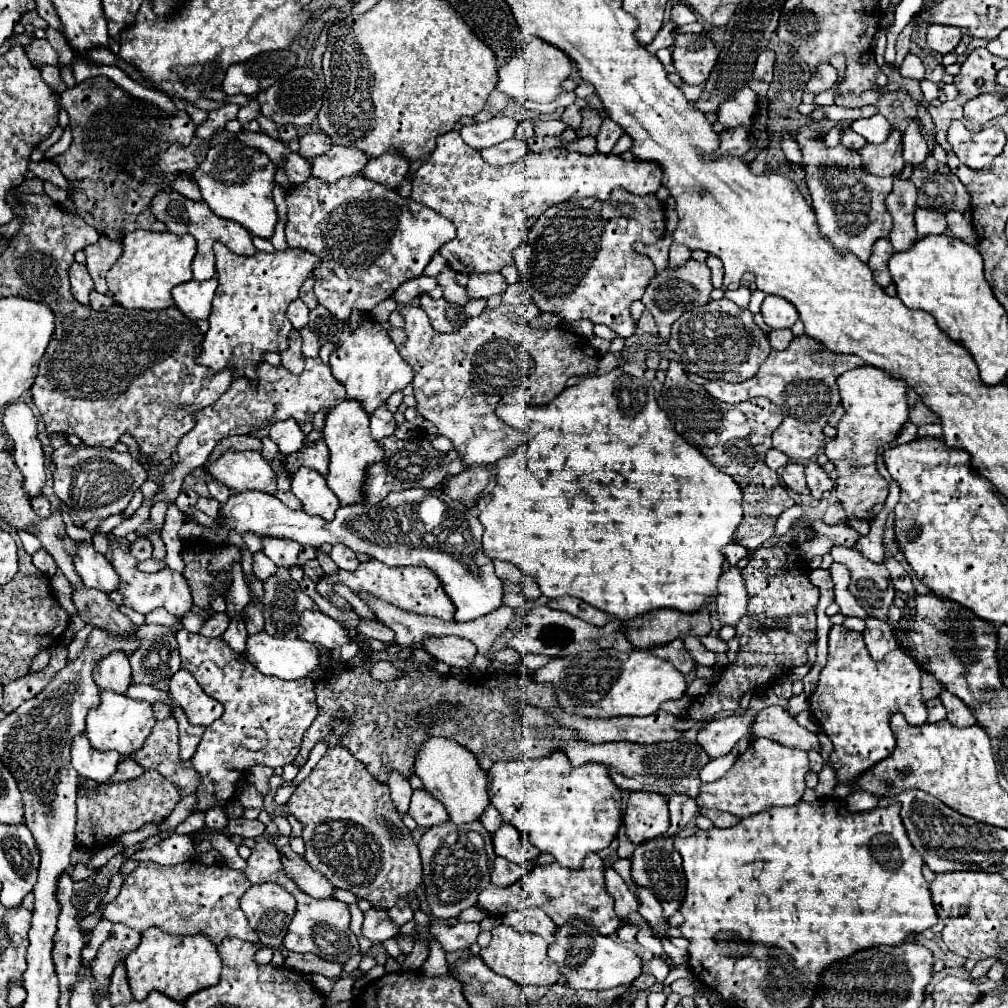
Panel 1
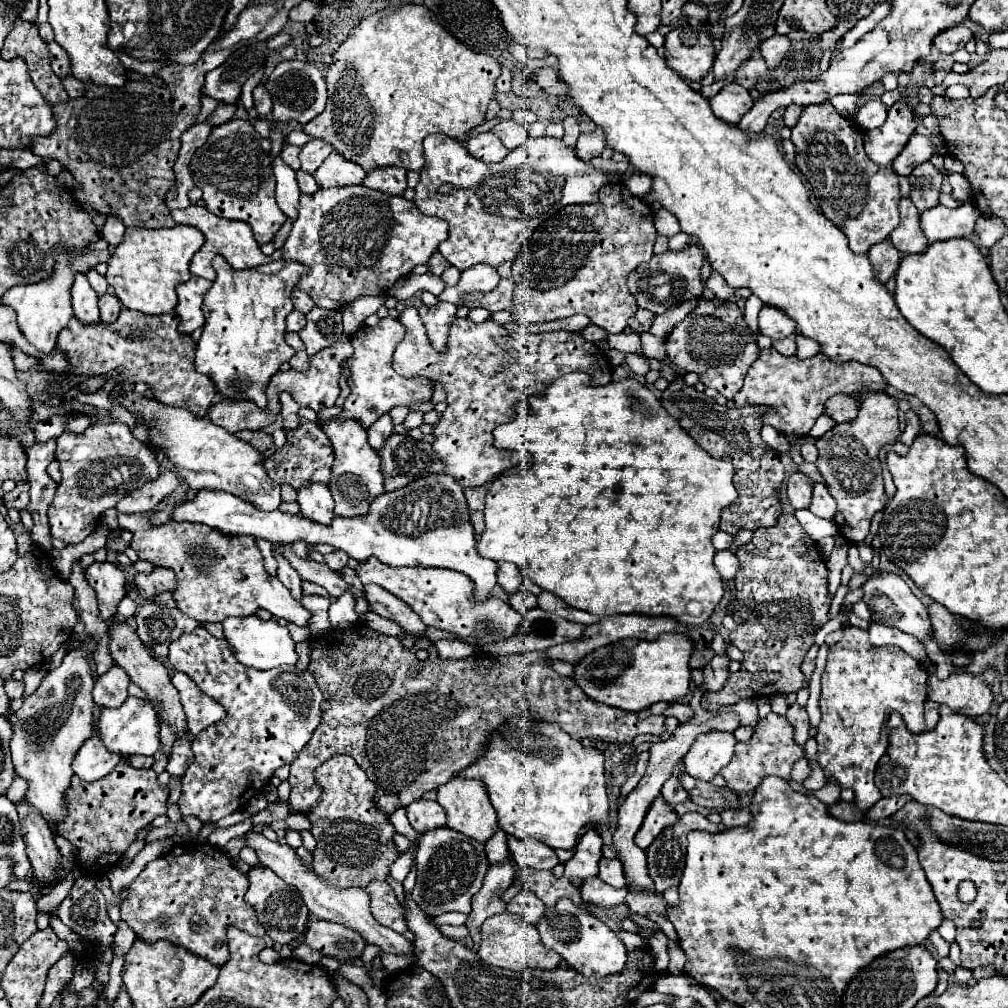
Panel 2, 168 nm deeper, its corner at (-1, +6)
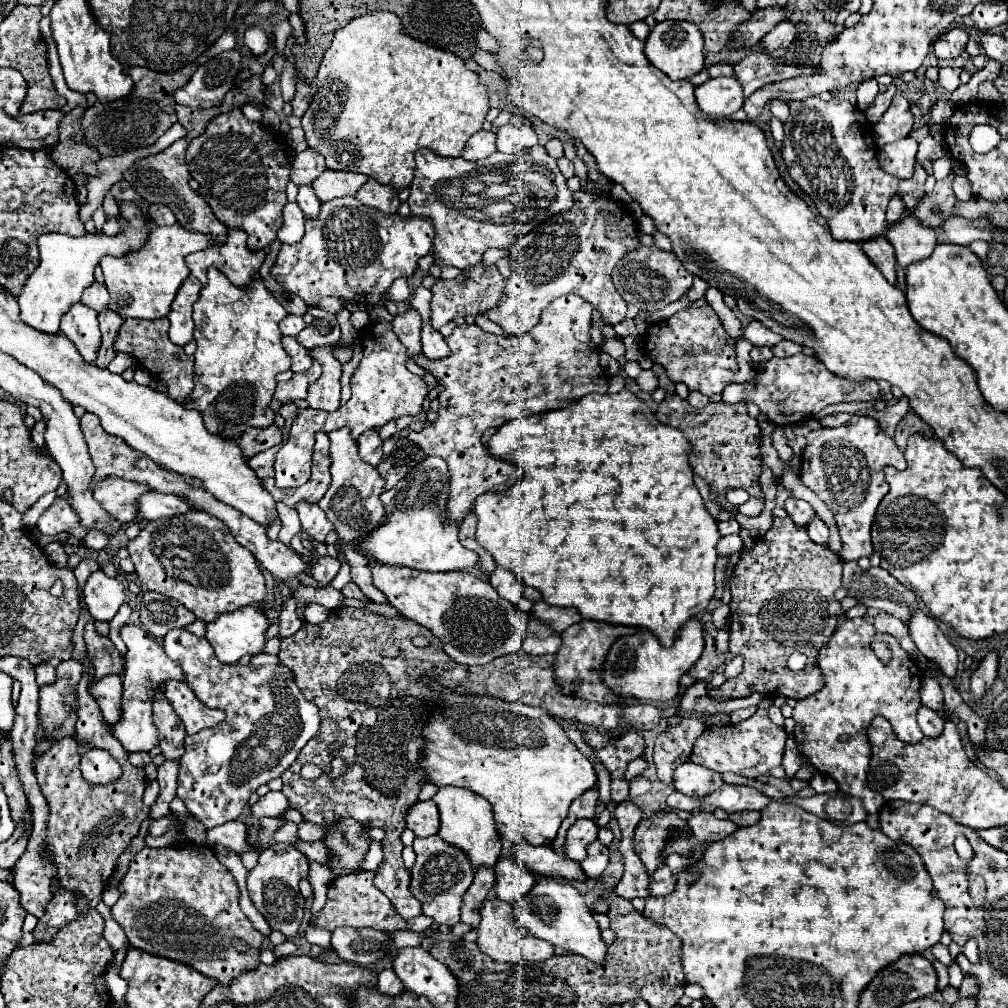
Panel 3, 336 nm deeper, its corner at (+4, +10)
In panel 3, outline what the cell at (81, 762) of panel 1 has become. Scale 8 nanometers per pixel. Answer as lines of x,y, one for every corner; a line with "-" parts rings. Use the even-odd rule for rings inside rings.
91,748
81,756
81,772
83,778
89,780
91,784
113,784
121,776
121,766
119,762
101,748

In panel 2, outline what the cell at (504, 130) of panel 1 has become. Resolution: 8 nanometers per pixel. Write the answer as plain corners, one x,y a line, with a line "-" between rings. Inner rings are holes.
510,118
510,120
500,120
500,122
492,128
492,132
494,132
494,134
502,140
502,144
504,144
506,148
510,148
510,150
518,148
518,146
524,144
526,138
528,138
526,126
518,124
514,118

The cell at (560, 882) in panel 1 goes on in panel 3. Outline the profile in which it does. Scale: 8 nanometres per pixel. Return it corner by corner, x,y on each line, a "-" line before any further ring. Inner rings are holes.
581,818
575,824
569,826
567,836
565,836
565,844
563,850
569,858
585,858
587,856
587,846
597,838
597,824
593,820

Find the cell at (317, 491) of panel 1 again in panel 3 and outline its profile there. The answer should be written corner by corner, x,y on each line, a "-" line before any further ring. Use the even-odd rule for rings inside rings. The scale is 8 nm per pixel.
307,502
299,504
297,512
303,524
303,532
307,532
317,542
325,544
325,536
333,530
333,524
329,524
329,520
325,518
325,512
321,512
317,504
307,504

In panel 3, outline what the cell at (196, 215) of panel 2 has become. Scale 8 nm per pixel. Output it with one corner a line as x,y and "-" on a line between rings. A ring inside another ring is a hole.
229,230
229,238
225,246
209,246
207,250
189,254
187,266
191,274
201,282
201,286
207,284
207,270
209,266
215,266
219,272
223,272
231,284
237,288
247,288
251,280
259,276
259,268
265,260
265,252
251,252
245,244
245,232

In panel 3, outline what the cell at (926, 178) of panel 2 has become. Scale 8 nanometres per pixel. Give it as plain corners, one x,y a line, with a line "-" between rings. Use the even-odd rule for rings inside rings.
909,178
909,180
901,180
899,182
899,190
897,190
897,196
903,200
905,208
907,210
913,210
915,204
919,202
919,198
923,196
923,180
917,182
915,178

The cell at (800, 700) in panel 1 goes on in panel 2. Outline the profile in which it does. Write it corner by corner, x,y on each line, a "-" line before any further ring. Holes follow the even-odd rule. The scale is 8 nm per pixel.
792,704
786,712
786,718
790,720
790,724
794,726
794,734
796,734
796,742
804,744
806,738
808,738
808,730
810,730
810,724
808,724
808,714
806,714
806,708
800,706
800,704

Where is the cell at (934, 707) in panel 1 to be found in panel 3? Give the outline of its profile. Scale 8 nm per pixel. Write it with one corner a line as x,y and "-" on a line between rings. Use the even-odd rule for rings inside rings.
921,706
919,712
917,712
917,720
919,720
919,726
923,730
923,734
927,738
937,738
941,736
943,728
945,728
945,720
939,718
933,710
929,710
927,706

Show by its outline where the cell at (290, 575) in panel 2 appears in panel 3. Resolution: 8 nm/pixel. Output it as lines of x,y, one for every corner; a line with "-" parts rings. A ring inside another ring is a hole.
291,596
289,600
287,600
287,604
285,604
285,610
279,614
279,638
289,638
291,634
295,634
299,628
301,628
301,620
297,618
297,614
295,614
295,598

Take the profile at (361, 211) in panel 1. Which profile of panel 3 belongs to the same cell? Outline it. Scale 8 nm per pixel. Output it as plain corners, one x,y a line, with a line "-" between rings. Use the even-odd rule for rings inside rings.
353,196
337,198
321,204
321,214
317,220
305,222
305,236
293,246
281,246
277,262
271,270
271,276
287,292
297,294
309,306
315,306
325,296
337,296
341,300
353,300
359,304
377,304
379,298
389,290
393,280
409,278
417,270
421,256
431,252
433,244
433,224
425,218
409,216
403,220
399,214
385,216
375,208
367,208
353,200

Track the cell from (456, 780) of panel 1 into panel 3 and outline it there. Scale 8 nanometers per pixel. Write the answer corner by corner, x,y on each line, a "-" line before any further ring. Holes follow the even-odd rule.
455,786
439,788
439,792
433,796
433,800
435,800
435,804
439,808
439,816
441,816
441,828
437,834
447,844
455,844
465,854
469,854
469,860
475,868
479,868
479,866
493,868
499,860
501,844
499,844
499,834
495,830
491,804
485,798
477,796
475,792
455,788

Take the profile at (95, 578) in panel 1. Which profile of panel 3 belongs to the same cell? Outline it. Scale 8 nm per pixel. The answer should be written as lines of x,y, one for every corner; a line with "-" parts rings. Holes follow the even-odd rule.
101,570
89,576
85,584
85,604
93,620
111,622
123,602
125,602
125,588
119,580
105,576

